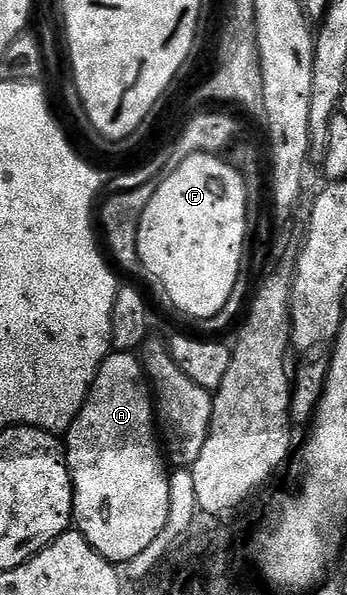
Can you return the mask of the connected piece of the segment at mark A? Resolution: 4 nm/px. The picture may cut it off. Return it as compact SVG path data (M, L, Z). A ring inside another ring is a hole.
M109 352L100 365L82 411L68 428L66 452L72 473L74 525L94 551L113 563L131 563L146 547L159 541L170 519L170 469L158 440L154 397L141 358L135 352Z

